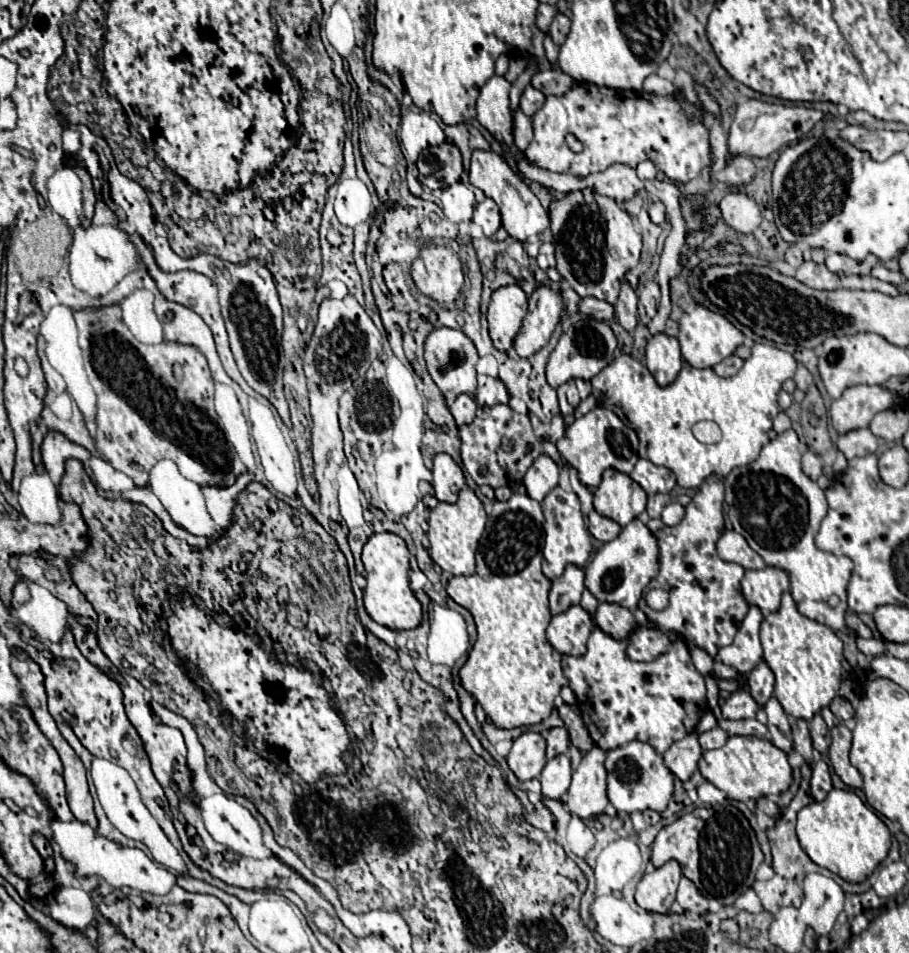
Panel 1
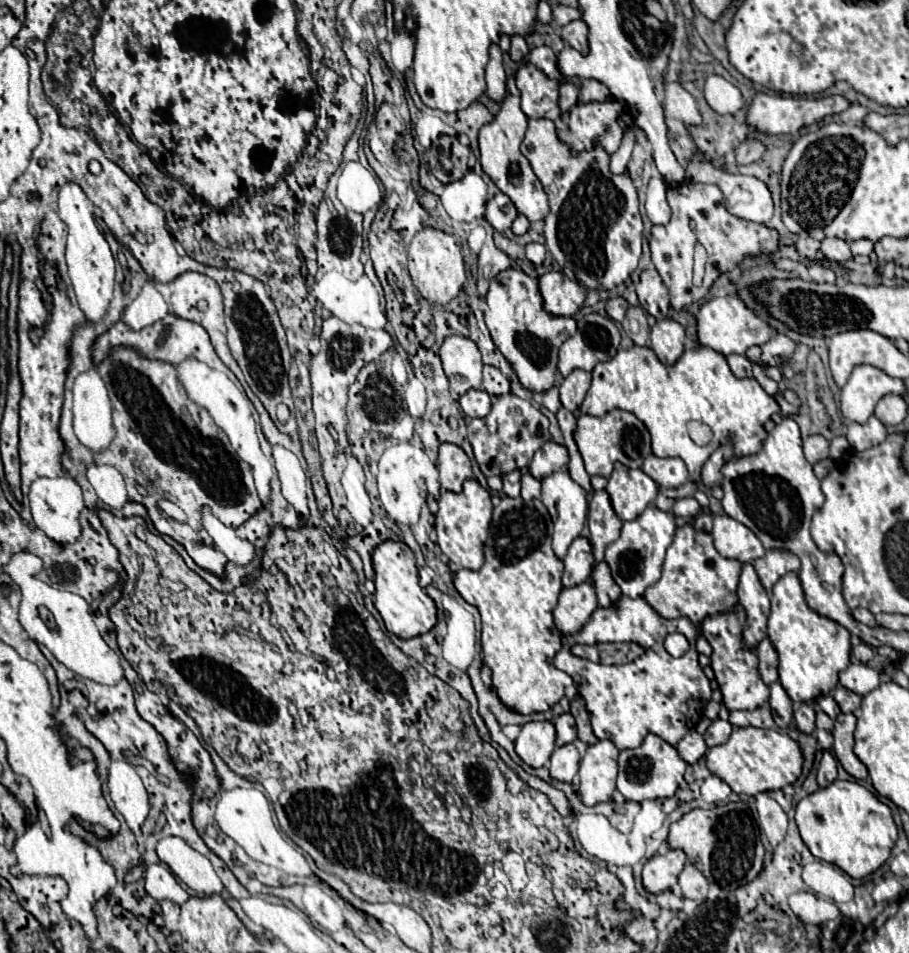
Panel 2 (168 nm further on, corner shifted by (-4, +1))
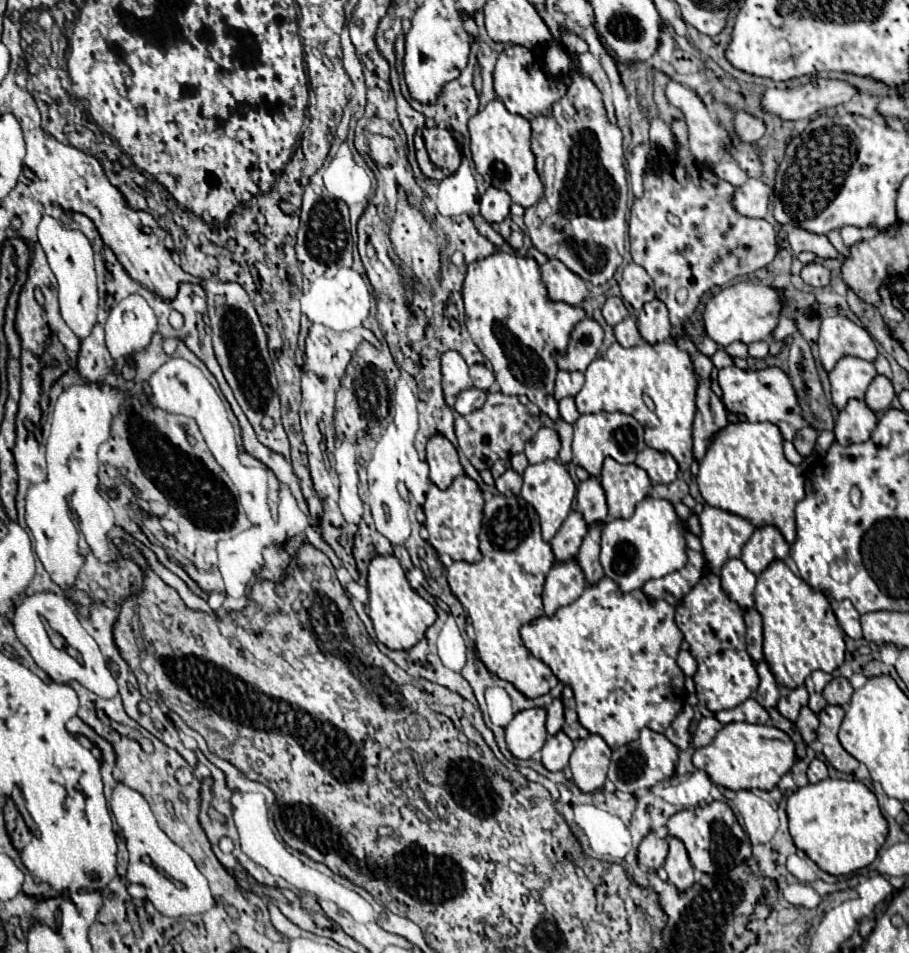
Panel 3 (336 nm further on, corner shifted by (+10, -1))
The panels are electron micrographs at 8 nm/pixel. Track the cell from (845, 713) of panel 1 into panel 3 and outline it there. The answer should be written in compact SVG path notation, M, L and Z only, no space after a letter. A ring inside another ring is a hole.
M836 677L836 679L832 679L826 687L824 687L824 691L822 691L822 695L824 695L824 699L830 703L830 705L840 705L840 707L848 707L848 703L850 703L850 697L852 697L852 685L850 685L850 681L846 679L846 677Z

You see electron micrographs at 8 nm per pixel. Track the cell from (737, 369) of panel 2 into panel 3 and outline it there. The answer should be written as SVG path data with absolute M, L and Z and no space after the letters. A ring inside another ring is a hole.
M724 367L718 371L718 385L722 387L722 403L726 409L746 415L748 421L770 421L778 425L786 441L792 441L796 431L800 431L806 423L802 419L794 387L782 369L742 371L738 367Z

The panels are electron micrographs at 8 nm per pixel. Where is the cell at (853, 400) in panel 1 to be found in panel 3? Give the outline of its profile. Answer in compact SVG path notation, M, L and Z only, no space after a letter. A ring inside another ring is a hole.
M842 357L830 373L834 407L840 411L850 399L864 399L864 393L876 375L872 363L858 357Z

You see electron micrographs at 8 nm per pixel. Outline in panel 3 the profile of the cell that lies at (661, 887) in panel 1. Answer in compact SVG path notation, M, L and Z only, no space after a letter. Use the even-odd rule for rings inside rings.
M648 833L638 847L638 863L648 871L658 871L668 855L668 841L656 839L654 833Z

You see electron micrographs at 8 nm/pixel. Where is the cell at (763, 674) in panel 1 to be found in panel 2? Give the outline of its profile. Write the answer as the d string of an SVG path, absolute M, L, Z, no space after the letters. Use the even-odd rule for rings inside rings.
M764 637L758 647L756 647L756 655L758 655L758 669L760 675L764 679L766 685L774 683L778 679L778 653L770 641L770 637Z

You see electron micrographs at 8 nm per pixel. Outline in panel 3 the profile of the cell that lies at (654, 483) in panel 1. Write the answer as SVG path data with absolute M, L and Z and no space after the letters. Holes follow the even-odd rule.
M644 449L634 463L644 469L654 483L672 483L678 477L678 463L670 453Z

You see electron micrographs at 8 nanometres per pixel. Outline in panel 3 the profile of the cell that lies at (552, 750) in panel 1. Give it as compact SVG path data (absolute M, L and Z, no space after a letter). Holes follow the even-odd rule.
M554 699L552 705L546 709L546 713L548 713L548 717L546 717L548 735L562 731L562 725L564 725L564 713L562 711L564 709L562 709L562 701L560 699Z

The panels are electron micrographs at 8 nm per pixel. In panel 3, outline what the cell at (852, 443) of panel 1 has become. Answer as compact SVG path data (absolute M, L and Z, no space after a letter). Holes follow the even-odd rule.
M848 401L844 411L840 411L836 425L834 425L834 435L840 445L852 445L852 443L864 443L872 435L876 427L878 417L866 407L864 401Z

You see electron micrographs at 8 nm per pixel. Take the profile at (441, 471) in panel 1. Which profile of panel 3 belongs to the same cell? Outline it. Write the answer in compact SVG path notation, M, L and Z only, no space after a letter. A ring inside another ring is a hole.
M432 437L426 447L426 461L430 465L430 481L438 489L448 489L448 485L464 475L464 469L458 461L458 453L454 445L446 437Z

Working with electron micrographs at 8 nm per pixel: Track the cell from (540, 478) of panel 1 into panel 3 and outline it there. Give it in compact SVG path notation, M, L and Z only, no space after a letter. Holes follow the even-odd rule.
M542 427L526 445L526 457L530 465L536 465L546 459L556 459L560 451L560 439L554 429Z

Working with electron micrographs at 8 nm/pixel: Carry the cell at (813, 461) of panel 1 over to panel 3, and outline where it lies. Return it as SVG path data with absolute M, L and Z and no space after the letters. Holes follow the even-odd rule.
M804 427L800 429L800 433L796 433L796 437L792 439L796 451L802 455L802 457L808 457L812 451L814 451L814 445L816 445L816 431L812 427Z

